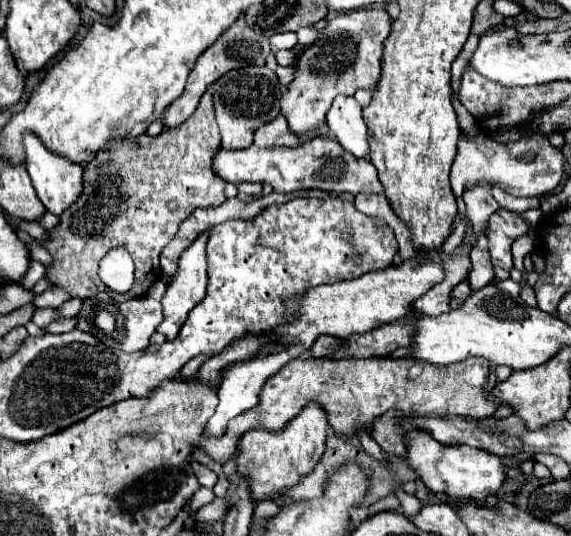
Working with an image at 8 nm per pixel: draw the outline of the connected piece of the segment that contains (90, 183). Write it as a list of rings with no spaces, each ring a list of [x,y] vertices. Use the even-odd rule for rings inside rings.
[[[212,86],[204,92],[198,108],[194,114],[184,120],[176,130],[164,128],[158,136],[140,136],[136,140],[126,140],[118,150],[110,152],[98,152],[98,156],[86,164],[84,168],[84,192],[80,194],[78,202],[70,206],[62,216],[60,224],[54,232],[50,232],[50,240],[42,246],[52,254],[54,262],[50,268],[46,268],[46,278],[52,286],[64,288],[72,294],[72,298],[92,298],[92,294],[98,294],[104,290],[104,284],[98,276],[98,262],[104,254],[108,254],[112,248],[126,248],[136,264],[136,282],[142,290],[146,290],[156,282],[154,278],[160,278],[160,252],[162,248],[174,238],[180,222],[188,218],[196,208],[212,208],[220,206],[224,196],[226,182],[212,170],[212,156],[220,150],[220,132],[214,118],[214,106],[212,106]],[[176,200],[178,208],[172,212],[168,208],[168,202]]]

